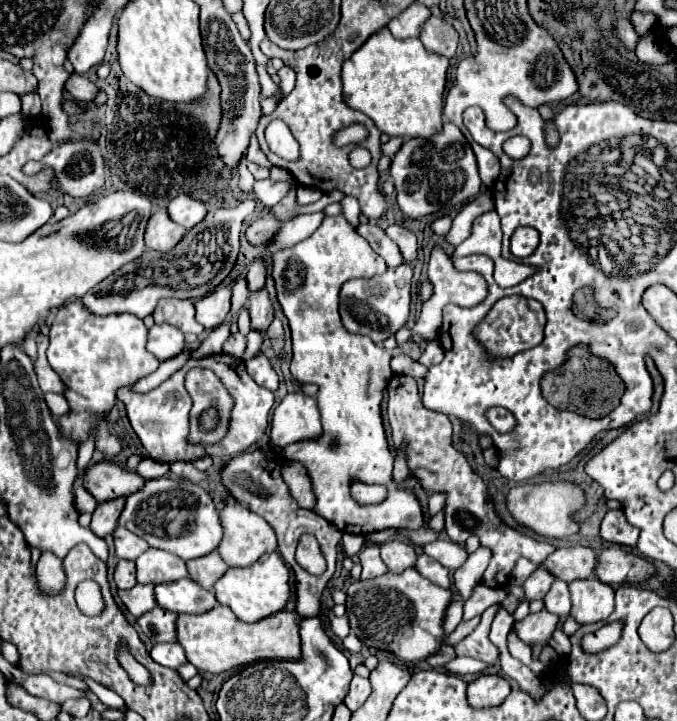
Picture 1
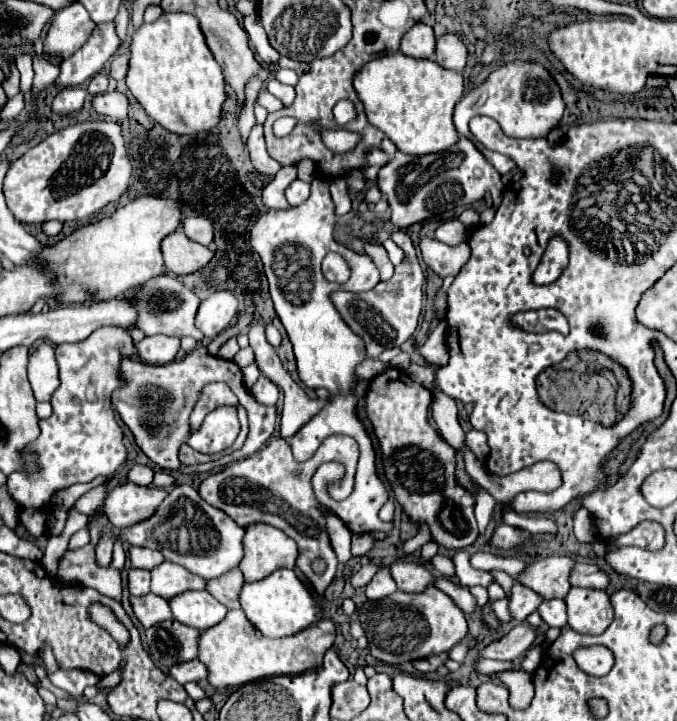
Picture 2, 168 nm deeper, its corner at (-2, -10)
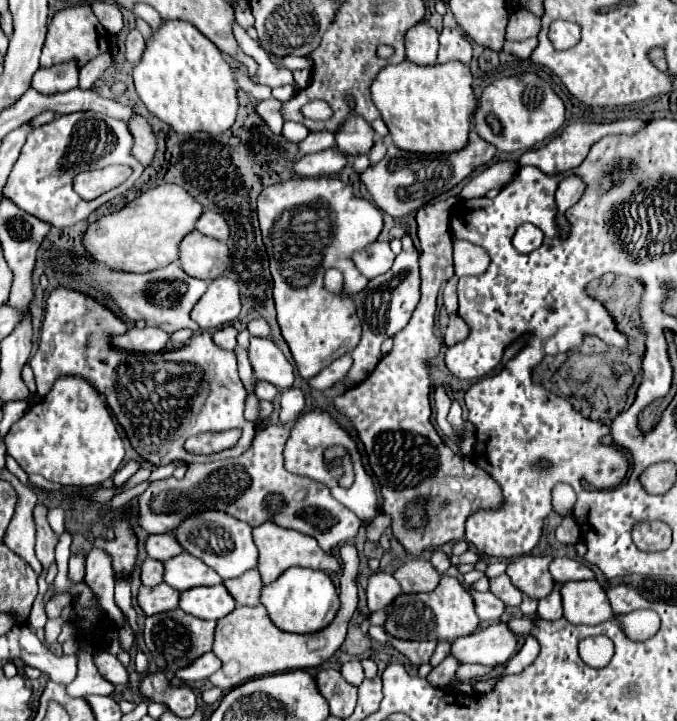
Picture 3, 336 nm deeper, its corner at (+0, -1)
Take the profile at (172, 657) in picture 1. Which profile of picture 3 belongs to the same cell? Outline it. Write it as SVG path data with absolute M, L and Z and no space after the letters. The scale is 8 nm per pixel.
M204 653L204 657L198 657L192 665L178 669L176 677L182 681L188 681L188 683L190 681L202 681L202 679L208 679L214 671L218 671L220 665L222 663L214 653Z

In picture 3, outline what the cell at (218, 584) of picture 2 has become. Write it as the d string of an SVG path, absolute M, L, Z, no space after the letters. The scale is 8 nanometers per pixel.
M250 569L248 573L242 573L240 577L232 579L232 581L222 581L224 587L228 589L228 593L232 593L234 601L238 605L258 605L258 597L260 597L260 589L262 589L262 581L256 569Z

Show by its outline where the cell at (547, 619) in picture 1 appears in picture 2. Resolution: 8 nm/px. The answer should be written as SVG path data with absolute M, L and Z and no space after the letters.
M516 626L502 638L490 642L486 648L480 650L482 658L492 658L492 660L504 660L504 662L514 662L520 656L526 654L526 650L532 646L536 634L530 626Z

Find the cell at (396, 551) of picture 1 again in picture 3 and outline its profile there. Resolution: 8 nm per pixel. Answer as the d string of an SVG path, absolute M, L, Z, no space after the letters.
M420 557L410 559L404 565L400 565L394 571L394 577L402 585L404 593L432 591L438 585L438 581L440 581L440 575L432 567L432 563L426 561L426 559L420 559Z

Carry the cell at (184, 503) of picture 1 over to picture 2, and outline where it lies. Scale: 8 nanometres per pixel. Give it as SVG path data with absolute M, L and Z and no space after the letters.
M176 484L170 490L166 502L162 502L162 506L156 510L154 518L150 518L150 522L140 522L130 530L120 530L118 542L126 540L132 546L160 550L166 560L176 562L206 580L212 580L240 566L244 556L244 534L246 530L238 526L228 514L202 500L196 488L192 488L190 484Z

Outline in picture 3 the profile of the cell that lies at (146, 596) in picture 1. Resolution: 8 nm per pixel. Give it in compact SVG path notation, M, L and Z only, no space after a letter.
M166 583L156 587L140 587L138 591L138 605L146 615L156 615L164 611L172 611L178 607L180 593Z

